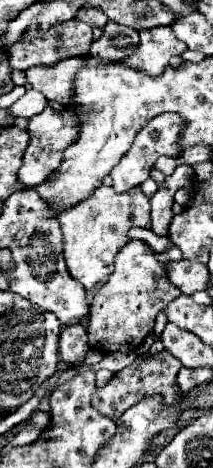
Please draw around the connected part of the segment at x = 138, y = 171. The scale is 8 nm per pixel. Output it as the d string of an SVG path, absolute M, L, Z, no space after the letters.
M159 114L159 116L151 118L151 122L143 130L139 130L139 134L135 136L127 154L111 170L113 190L115 192L125 192L125 190L131 190L131 188L139 186L141 182L145 182L149 178L149 172L151 172L151 168L153 168L153 164L159 156L177 156L175 138L179 136L181 130L183 130L183 118L179 118L177 114Z

